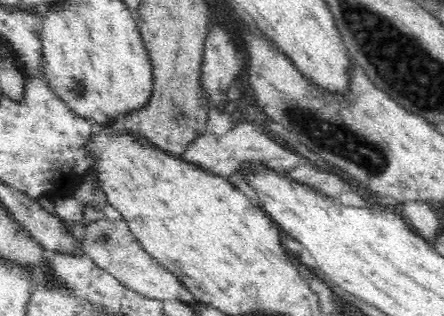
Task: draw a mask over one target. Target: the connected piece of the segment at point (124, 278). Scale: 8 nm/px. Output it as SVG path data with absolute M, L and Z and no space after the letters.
M102 218L90 222L85 228L86 233L81 240L81 251L94 263L111 273L124 287L135 291L153 300L178 300L180 299L180 289L183 286L181 281L168 271L163 265L160 265L153 256L146 253L142 244L132 235L127 221L110 221L108 218Z

